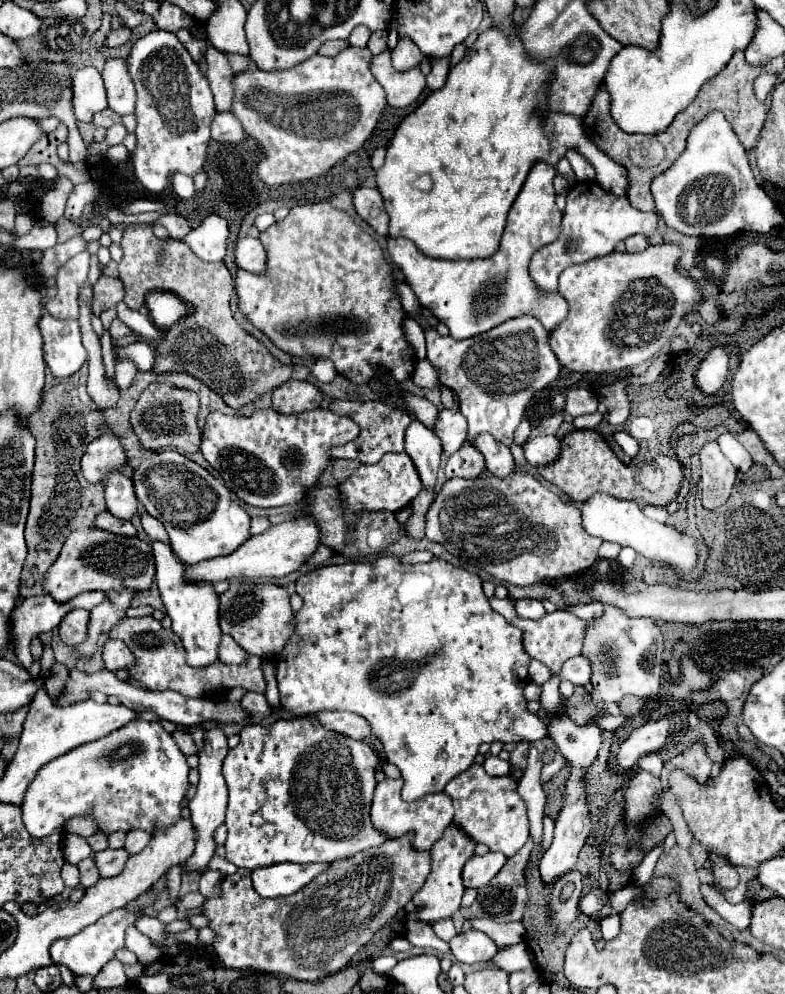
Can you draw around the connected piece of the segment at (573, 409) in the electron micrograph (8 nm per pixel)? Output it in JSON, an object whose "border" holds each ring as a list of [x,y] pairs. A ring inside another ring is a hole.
{"border":[[[571,389],[567,393],[567,405],[565,413],[569,417],[579,417],[579,415],[589,415],[597,411],[597,395],[587,391],[587,389]]]}

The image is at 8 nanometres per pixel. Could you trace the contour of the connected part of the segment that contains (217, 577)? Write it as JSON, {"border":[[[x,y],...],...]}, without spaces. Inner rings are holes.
{"border":[[[299,517],[289,523],[273,525],[261,535],[249,537],[235,553],[229,553],[227,557],[213,557],[211,561],[201,561],[199,565],[185,565],[187,581],[191,583],[203,583],[203,581],[223,581],[223,579],[259,579],[259,577],[283,577],[295,569],[299,569],[317,549],[319,545],[319,529],[311,517]]]}

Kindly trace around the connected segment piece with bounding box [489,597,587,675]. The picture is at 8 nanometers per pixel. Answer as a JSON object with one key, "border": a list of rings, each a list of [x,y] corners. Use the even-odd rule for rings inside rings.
{"border":[[[489,597],[491,609],[501,613],[511,625],[517,625],[523,631],[523,647],[529,653],[529,657],[545,663],[553,675],[559,673],[561,665],[569,659],[581,653],[581,645],[583,645],[583,637],[587,631],[587,621],[575,617],[573,613],[567,613],[563,609],[555,611],[555,613],[545,613],[545,617],[531,621],[531,619],[521,619],[515,615],[515,607],[513,607],[513,599],[497,599],[497,597]]]}

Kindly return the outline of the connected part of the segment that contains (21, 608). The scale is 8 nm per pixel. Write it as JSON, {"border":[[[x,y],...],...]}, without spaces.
{"border":[[[91,591],[91,593],[81,593],[79,597],[73,597],[73,599],[67,601],[67,603],[57,603],[57,601],[53,601],[53,599],[47,597],[47,595],[37,595],[37,597],[27,597],[27,599],[23,599],[23,601],[13,609],[13,613],[11,613],[11,617],[9,617],[9,623],[11,623],[11,645],[15,647],[15,655],[17,655],[19,663],[21,663],[25,669],[29,669],[32,665],[33,657],[30,652],[30,643],[33,637],[37,637],[37,635],[41,635],[41,633],[45,633],[45,631],[55,629],[55,627],[59,625],[59,621],[61,621],[69,611],[73,611],[73,609],[87,609],[87,611],[91,611],[91,609],[97,607],[103,599],[105,599],[105,595],[103,595],[103,593],[95,593],[95,591]]]}

